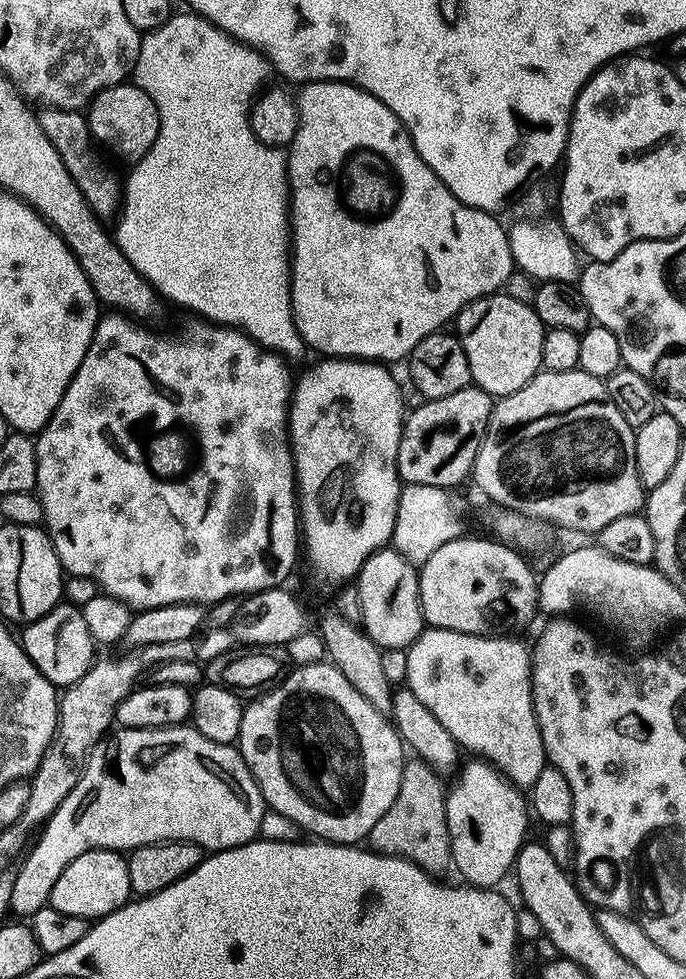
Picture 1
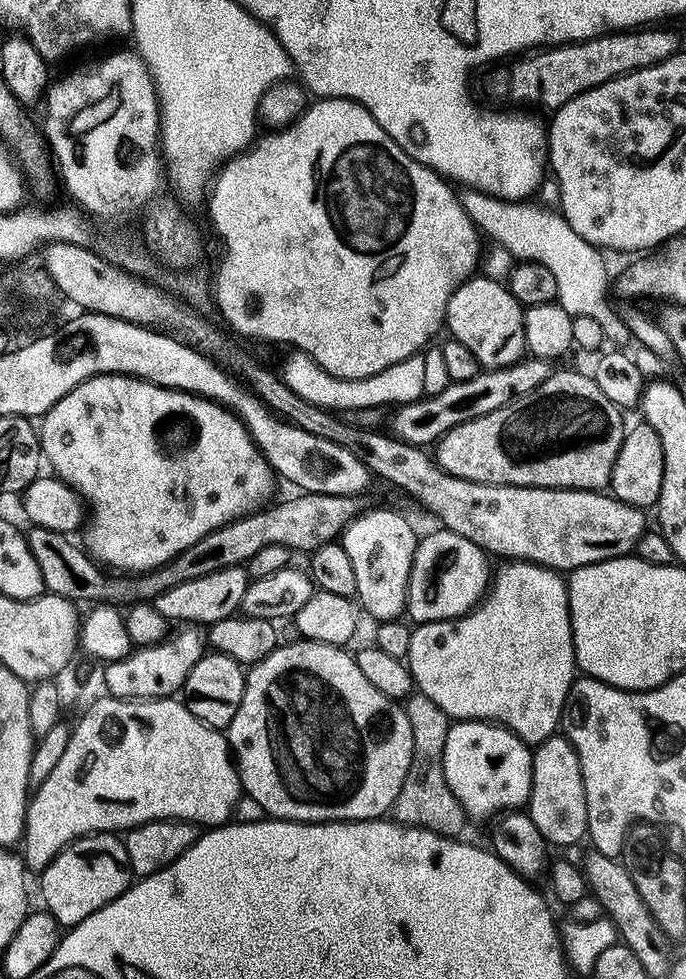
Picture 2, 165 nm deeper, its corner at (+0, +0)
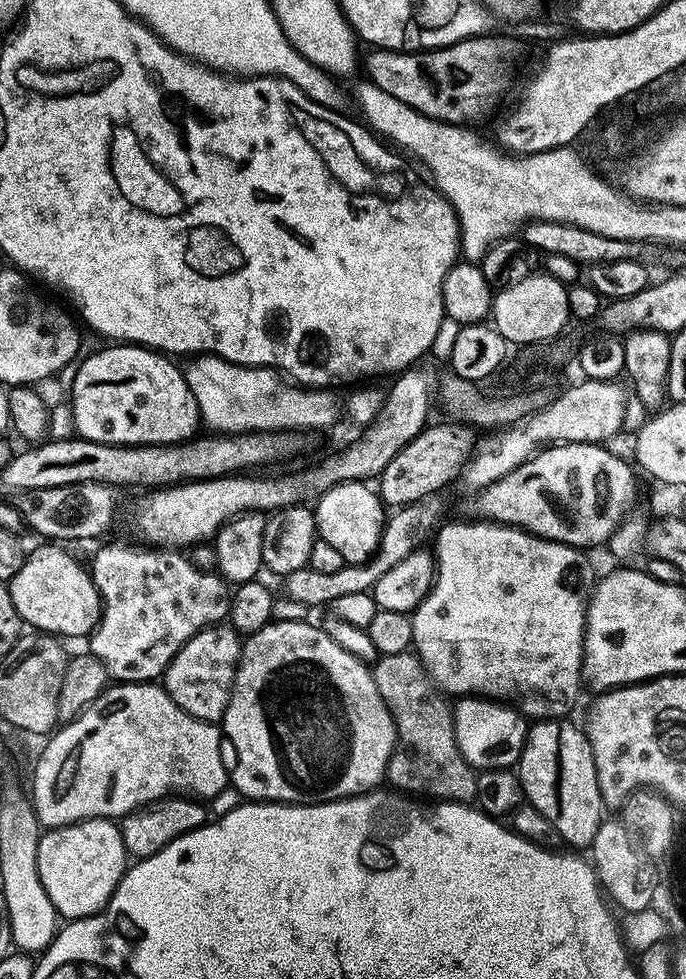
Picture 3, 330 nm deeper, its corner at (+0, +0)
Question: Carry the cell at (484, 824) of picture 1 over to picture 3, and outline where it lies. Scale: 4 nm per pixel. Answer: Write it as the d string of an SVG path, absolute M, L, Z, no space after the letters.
M466 696L455 701L452 721L458 750L471 768L483 770L519 765L530 727L529 721L519 708L487 696Z

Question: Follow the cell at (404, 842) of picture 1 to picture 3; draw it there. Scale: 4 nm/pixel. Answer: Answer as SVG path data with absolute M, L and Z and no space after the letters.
M407 650L389 656L381 655L372 668L372 677L378 686L378 694L382 694L396 723L396 751L393 752L388 763L387 783L392 783L389 785L401 793L411 794L416 798L427 798L432 802L467 804L475 801L478 772L477 769L468 765L466 758L462 758L462 754L458 750L452 721L453 705L450 703L449 697L428 675L427 669L424 668L424 664L415 651Z

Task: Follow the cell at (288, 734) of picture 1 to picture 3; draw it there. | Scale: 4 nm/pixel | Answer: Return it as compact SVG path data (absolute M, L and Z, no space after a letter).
M275 621L268 623L264 628L256 633L249 635L243 641L240 650L240 664L236 668L236 683L232 686L232 697L228 699L228 708L224 712L222 721L222 732L232 743L232 748L236 751L236 765L233 763L230 768L230 784L234 789L237 788L241 792L243 799L248 802L271 802L274 804L325 804L331 800L344 800L347 796L361 796L364 792L371 792L377 787L379 780L383 781L388 774L388 763L393 752L396 751L396 723L390 714L390 710L386 706L386 702L382 698L382 694L378 694L378 686L372 677L372 668L365 661L358 659L354 654L350 654L346 650L342 650L342 646L338 646L338 642L334 642L334 638L330 638L330 634L324 632L323 627L312 625L312 622L305 621Z

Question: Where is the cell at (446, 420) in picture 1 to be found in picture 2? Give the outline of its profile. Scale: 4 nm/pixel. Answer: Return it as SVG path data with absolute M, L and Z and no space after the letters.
M317 492L296 494L293 500L284 500L273 508L261 507L247 516L222 525L218 530L206 534L206 538L194 542L194 546L180 553L170 563L143 574L109 574L83 547L72 544L63 532L31 527L26 538L34 560L42 571L44 587L51 595L73 602L85 600L88 606L131 606L140 601L155 601L158 594L182 582L214 574L214 570L247 565L263 547L282 544L296 552L312 554L322 545L333 543L347 525L365 511L364 502L364 496L335 496Z

